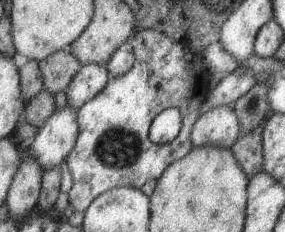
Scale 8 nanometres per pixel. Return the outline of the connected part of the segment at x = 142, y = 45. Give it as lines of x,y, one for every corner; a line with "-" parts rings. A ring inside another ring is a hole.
153,29
134,31
127,41
134,52
133,66
125,74
109,79
103,90
76,110
77,138
64,161
72,178
72,185
67,193
68,203
77,212
83,212
96,196
109,189
115,187
139,189
147,180
159,179
167,166
183,158
193,147
190,132
203,110
210,79
210,72
204,64
201,53
192,53
187,43
174,41
-
169,107
177,108
182,116
178,135
171,142
162,145
153,144
147,136
151,121
162,110

